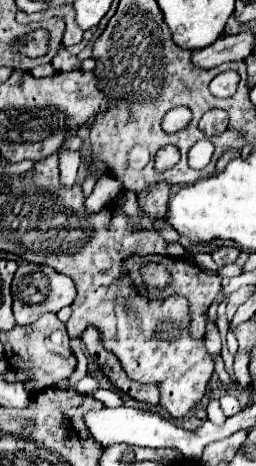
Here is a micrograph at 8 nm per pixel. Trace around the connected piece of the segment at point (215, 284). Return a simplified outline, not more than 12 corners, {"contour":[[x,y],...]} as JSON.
{"contour":[[158,256],[170,274],[166,296],[190,302],[190,334],[204,338],[220,278],[184,258]]}

